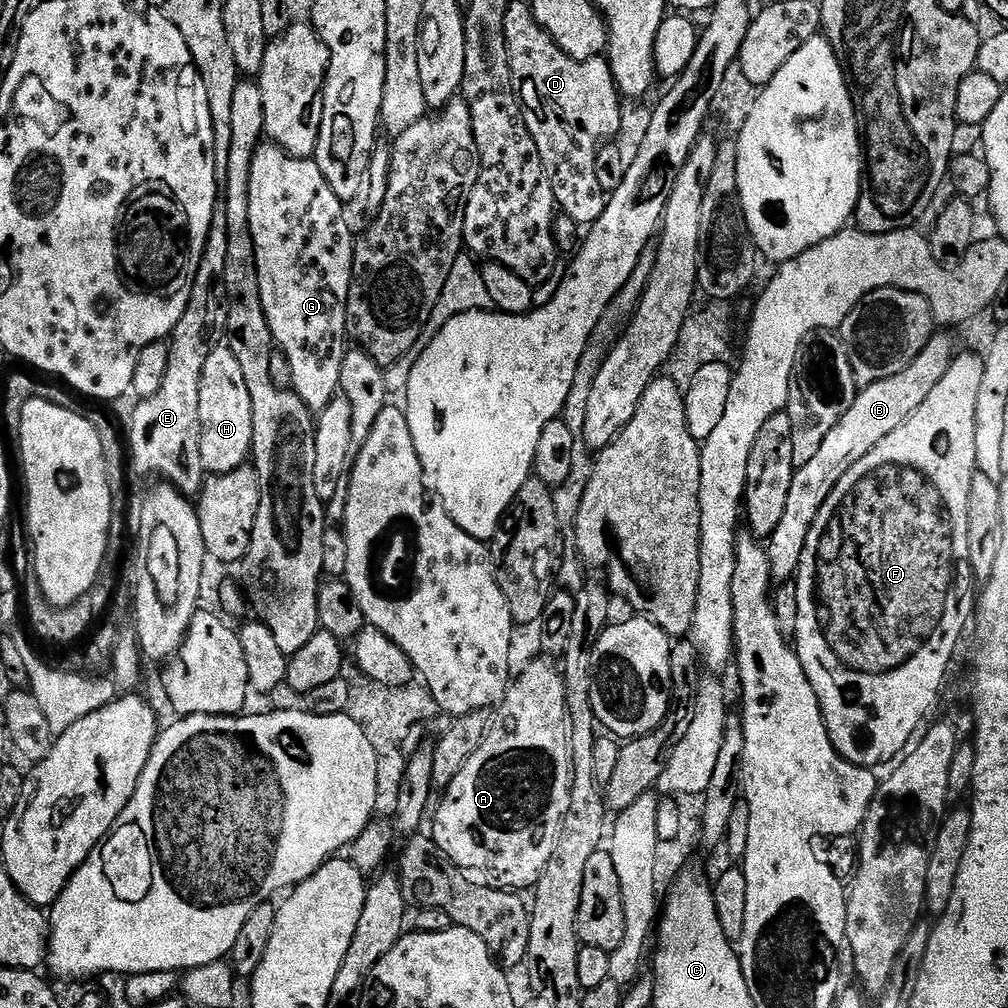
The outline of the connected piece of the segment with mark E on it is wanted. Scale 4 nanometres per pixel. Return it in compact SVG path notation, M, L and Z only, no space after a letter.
M217 206L210 226L210 234L206 238L206 246L202 254L202 262L198 266L198 274L192 283L190 302L186 306L186 314L173 330L168 349L170 363L166 365L166 378L158 394L149 400L140 400L128 420L128 436L126 432L126 448L130 453L130 464L136 467L140 476L160 476L165 484L172 484L183 496L199 497L204 488L206 473L202 466L202 422L198 414L198 390L202 382L202 366L206 366L206 358L218 347L221 347L228 331L228 304L224 295L224 275L226 274L226 210Z

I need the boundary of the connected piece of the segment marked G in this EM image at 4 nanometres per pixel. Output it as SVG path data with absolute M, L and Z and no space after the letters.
M271 142L261 143L256 149L254 162L250 166L250 234L256 247L260 301L275 347L283 351L290 362L293 374L291 391L311 409L317 407L316 400L327 402L334 395L333 389L316 388L316 380L324 384L331 376L333 379L334 368L328 365L328 356L335 357L336 348L345 347L348 331L354 232L352 236L352 228L344 217L344 208L345 201L330 190L330 182L326 182L315 159L300 160Z

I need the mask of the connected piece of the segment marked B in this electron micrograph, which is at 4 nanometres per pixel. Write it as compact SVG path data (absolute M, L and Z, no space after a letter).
M937 331L922 346L918 358L906 366L906 370L898 370L898 374L890 374L890 378L882 378L882 382L874 382L870 386L860 388L854 402L846 414L826 434L822 446L806 462L806 466L796 469L794 482L790 482L790 494L786 494L786 510L782 510L782 518L772 536L767 537L766 551L770 562L770 574L777 585L787 584L793 579L802 562L802 550L806 546L806 538L810 534L810 526L814 526L814 518L818 518L818 510L822 510L822 502L830 498L834 486L842 482L842 474L854 466L854 462L862 462L886 434L894 434L926 398L934 391L934 386L942 382L946 370L950 370L950 362L954 355L952 340L947 331Z

